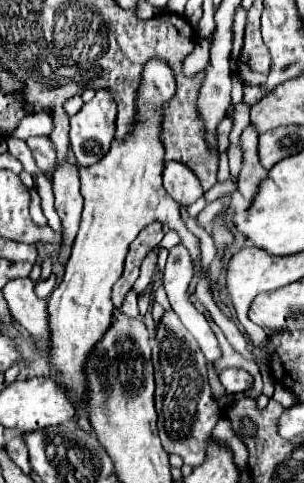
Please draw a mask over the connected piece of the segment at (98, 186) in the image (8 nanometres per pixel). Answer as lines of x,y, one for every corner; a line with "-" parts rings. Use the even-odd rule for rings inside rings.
151,59
151,63
147,63
147,67
143,71
143,83
139,87
139,125
135,127
135,131
131,135
127,135
127,139
123,139
123,141
115,139
111,151
99,163
95,163
91,167
79,167
81,195
85,199
81,225
79,225
79,233
73,243
71,257
65,267
63,281
59,287
55,287
55,291
51,293
47,303
49,303
49,329
51,329
49,365
51,365
51,371
57,375
57,381
67,387
67,395
73,401
73,405
77,407
79,427
87,429
87,433
93,433
93,431
91,431
87,415
79,409
79,399
85,389
83,363
87,361
91,347
95,347
95,343
103,337
103,331
107,331
107,327
111,325
111,311
113,311
111,287
123,273
123,261
125,261
127,247
131,245
131,241
139,235
139,231
145,225
159,221
179,233
181,243
189,249
193,263
199,263
199,267
201,267
201,243
187,229
187,225
179,213
179,209
181,209
179,203
175,203
167,195
167,191
163,191
163,185
161,185
161,171
163,171
165,163
163,163
163,145
159,141
159,123
161,123
161,105
167,99
171,99
171,95
175,95
173,71
165,63
159,63
159,59

